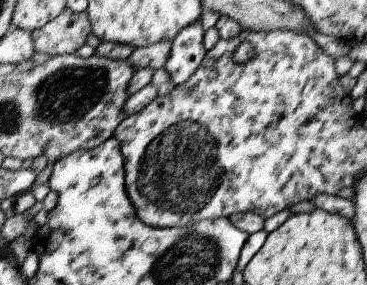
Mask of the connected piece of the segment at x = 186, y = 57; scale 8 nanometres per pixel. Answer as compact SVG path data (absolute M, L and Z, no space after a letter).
M201 20L186 26L172 41L172 49L165 65L170 81L175 86L183 84L196 72L207 52L204 49L205 35Z

